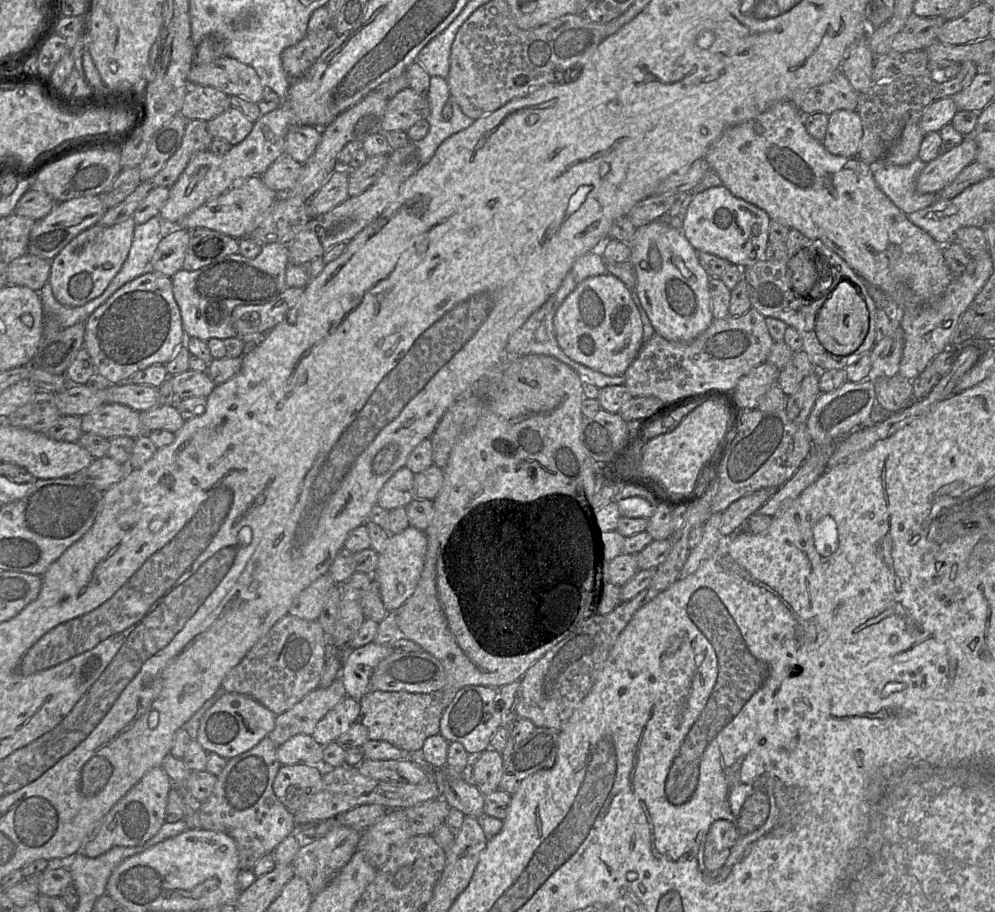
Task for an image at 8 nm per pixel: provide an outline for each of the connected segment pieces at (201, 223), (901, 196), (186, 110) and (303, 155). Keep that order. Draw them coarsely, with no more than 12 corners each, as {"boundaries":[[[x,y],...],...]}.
{"boundaries":[[[261,176],[240,181],[178,227],[240,240],[278,196]],[[927,163],[871,164],[882,192],[906,215],[938,201],[919,193]],[[189,85],[180,114],[208,122],[229,107],[229,96]],[[293,126],[285,154],[300,164],[313,155],[321,129]]]}

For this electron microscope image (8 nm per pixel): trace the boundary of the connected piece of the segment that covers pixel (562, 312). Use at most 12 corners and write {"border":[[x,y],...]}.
{"border":[[579,283],[553,319],[571,360],[625,373],[643,346],[629,289]]}

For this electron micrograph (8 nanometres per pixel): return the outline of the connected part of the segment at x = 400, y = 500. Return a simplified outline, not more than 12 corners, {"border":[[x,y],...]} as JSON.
{"border":[[402,467],[383,485],[376,505],[389,511],[414,499],[414,473]]}

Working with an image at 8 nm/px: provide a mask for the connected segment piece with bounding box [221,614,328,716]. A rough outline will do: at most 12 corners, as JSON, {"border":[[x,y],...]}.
{"border":[[290,614],[221,687],[276,716],[319,687],[328,636]]}

